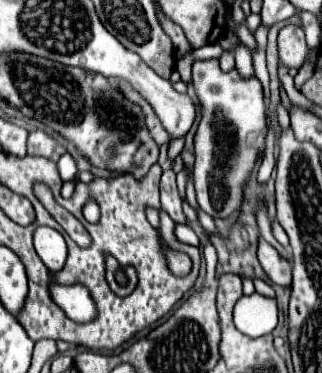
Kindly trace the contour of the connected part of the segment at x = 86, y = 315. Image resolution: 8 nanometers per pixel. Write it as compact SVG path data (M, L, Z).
M52 284L52 298L60 300L64 312L76 322L90 322L96 316L96 306L90 298L90 292L82 284L72 286Z

